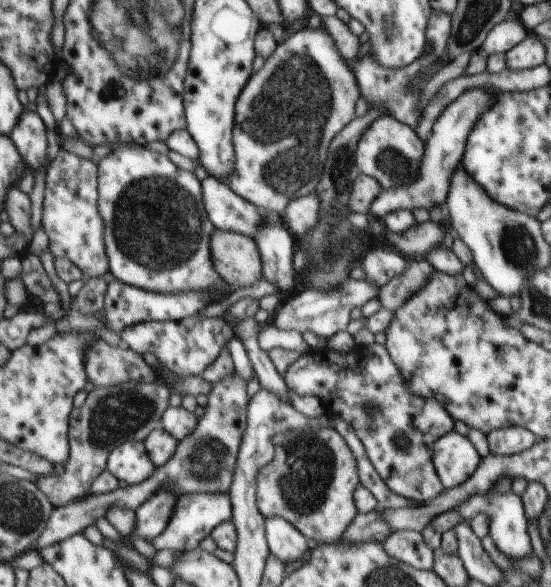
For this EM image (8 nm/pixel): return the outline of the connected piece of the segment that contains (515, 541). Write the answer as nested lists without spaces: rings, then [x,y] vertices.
[[[491,491],[482,495],[476,494],[467,499],[466,503],[456,506],[454,511],[459,512],[459,515],[468,522],[479,513],[486,514],[491,519],[490,536],[499,552],[505,554],[509,560],[521,560],[533,554],[531,539],[527,533],[528,518],[524,511],[524,504],[522,498],[513,492],[503,495],[495,495]]]

